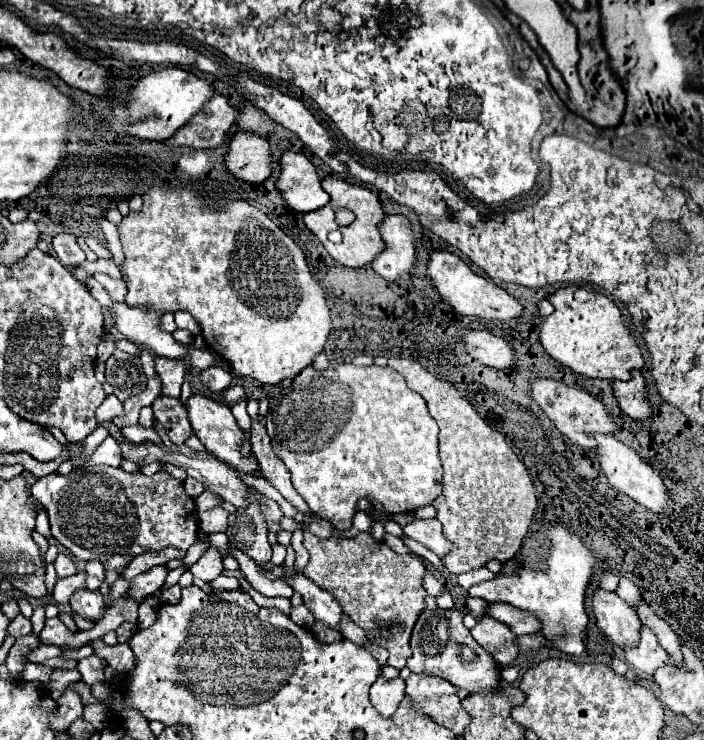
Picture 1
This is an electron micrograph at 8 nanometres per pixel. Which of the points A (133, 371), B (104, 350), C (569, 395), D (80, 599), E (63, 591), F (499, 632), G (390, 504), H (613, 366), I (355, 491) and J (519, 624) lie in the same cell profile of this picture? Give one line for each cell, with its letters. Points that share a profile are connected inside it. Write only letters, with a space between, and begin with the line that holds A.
A
B
C
D
E
F
G I
H
J

